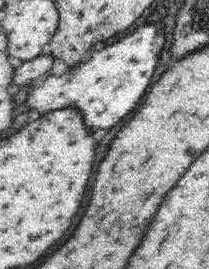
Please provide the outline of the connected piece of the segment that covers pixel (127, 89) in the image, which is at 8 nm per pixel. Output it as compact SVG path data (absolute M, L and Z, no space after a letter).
M150 23L136 29L132 35L92 51L89 61L70 68L61 76L47 75L28 97L28 107L40 113L60 109L76 109L84 115L88 129L108 129L120 123L126 113L132 113L138 101L146 95L152 75L156 71L160 53L166 49L164 23Z

